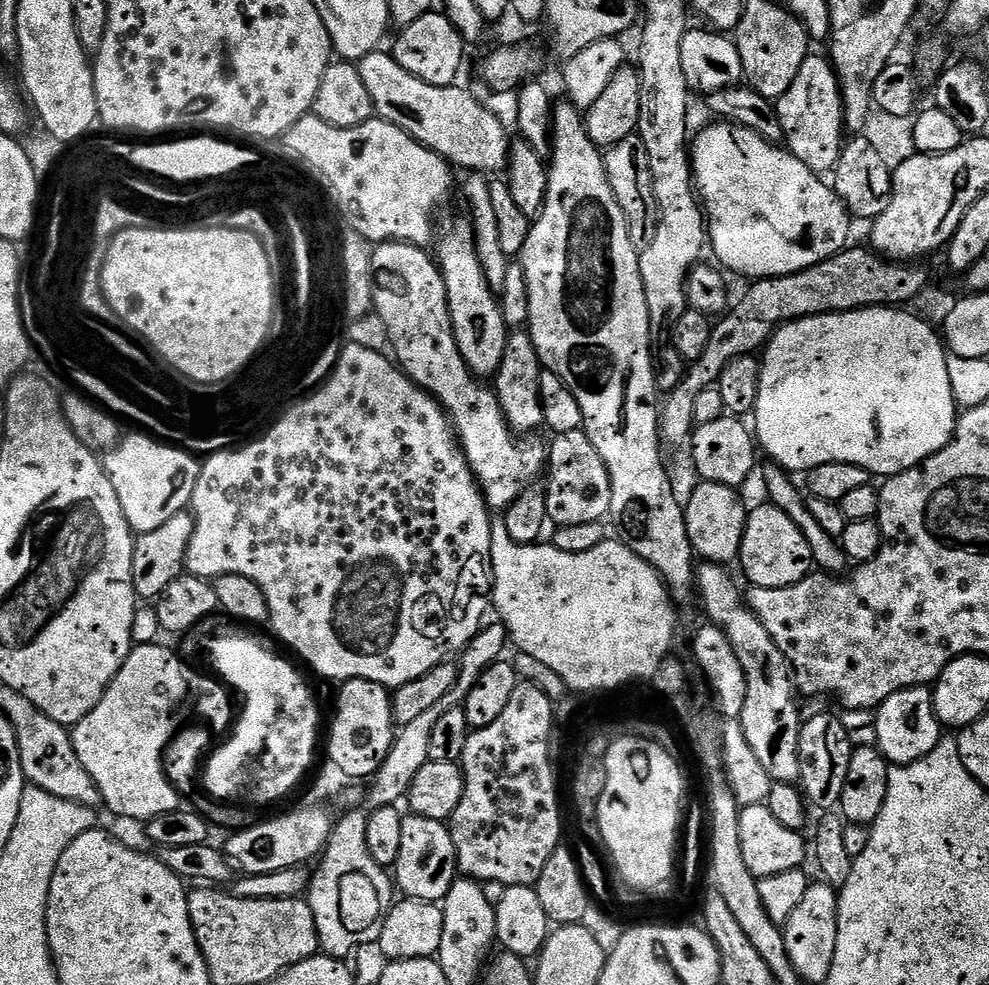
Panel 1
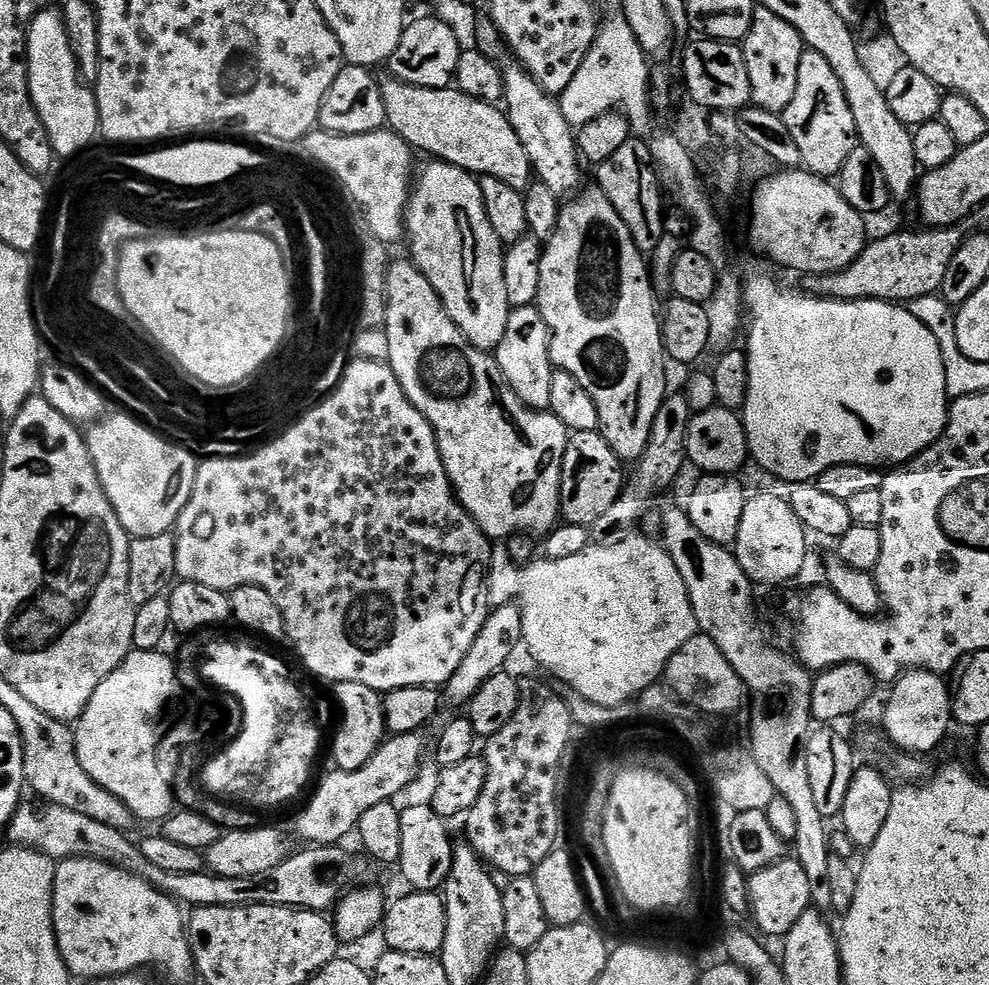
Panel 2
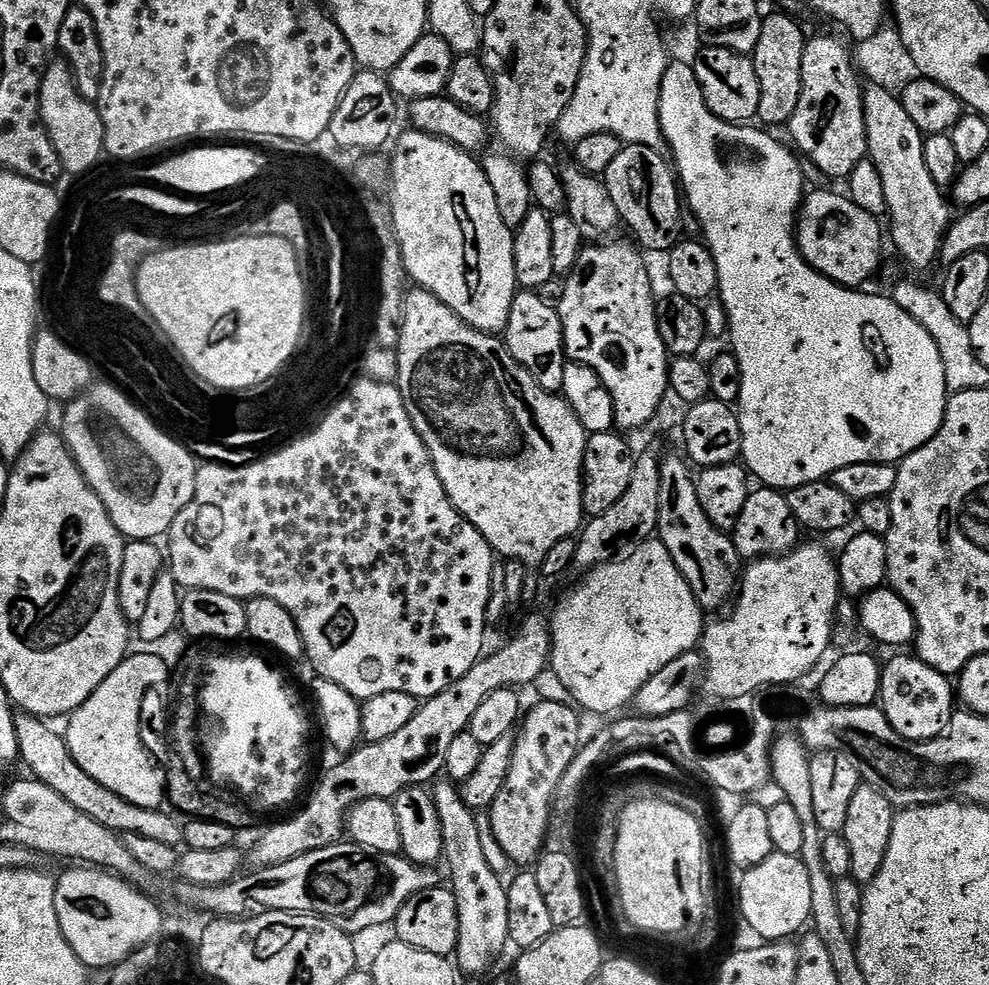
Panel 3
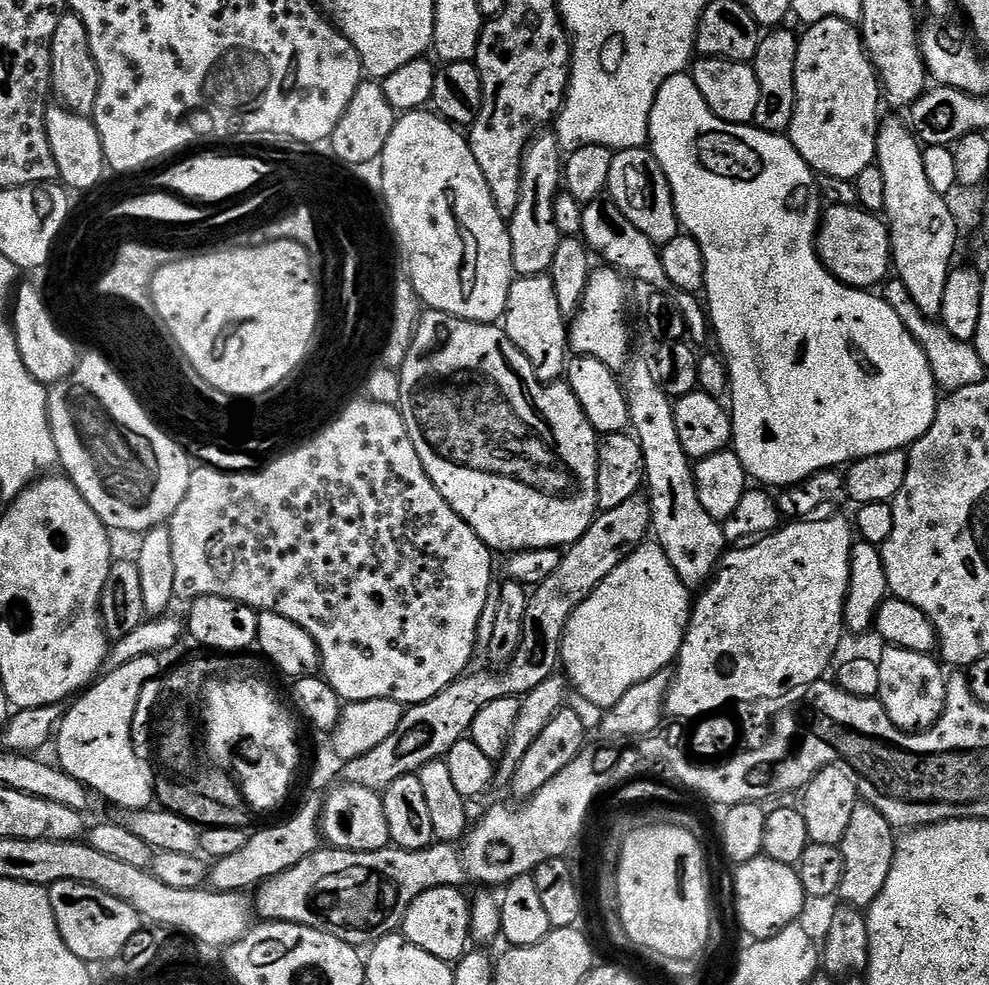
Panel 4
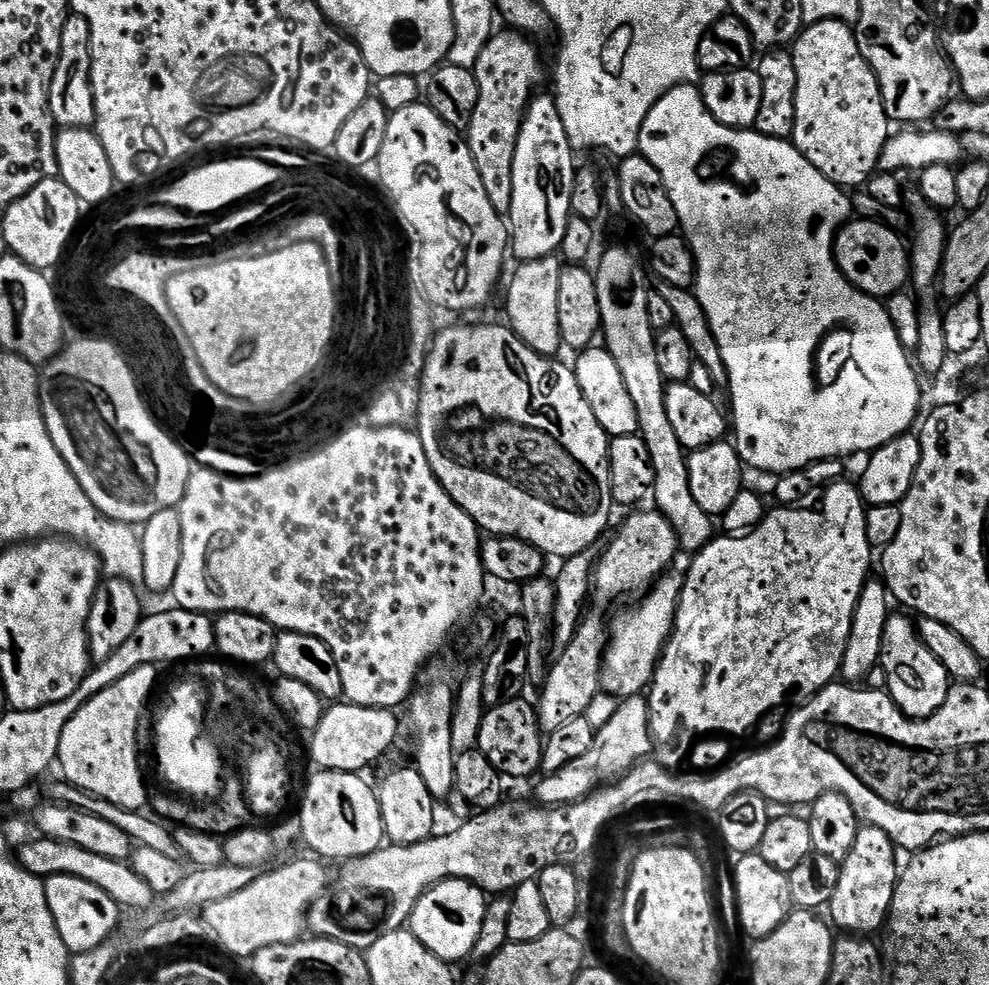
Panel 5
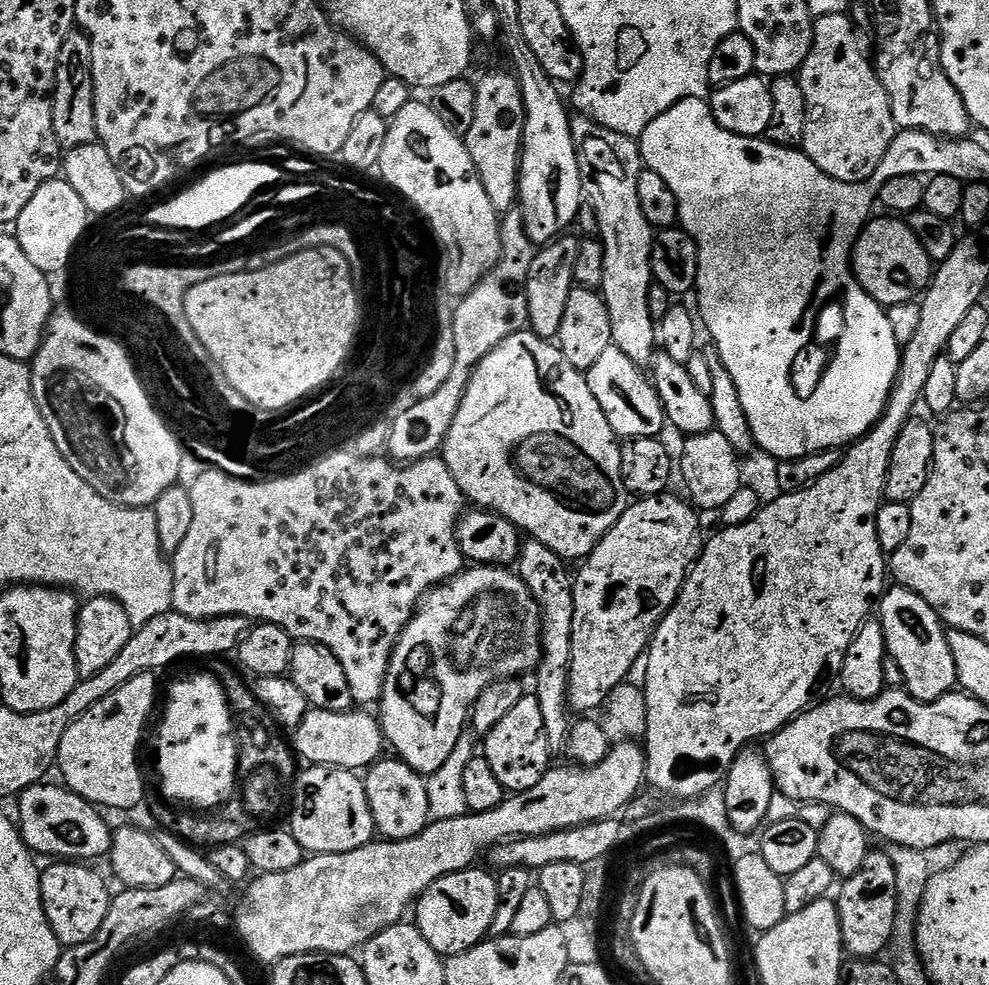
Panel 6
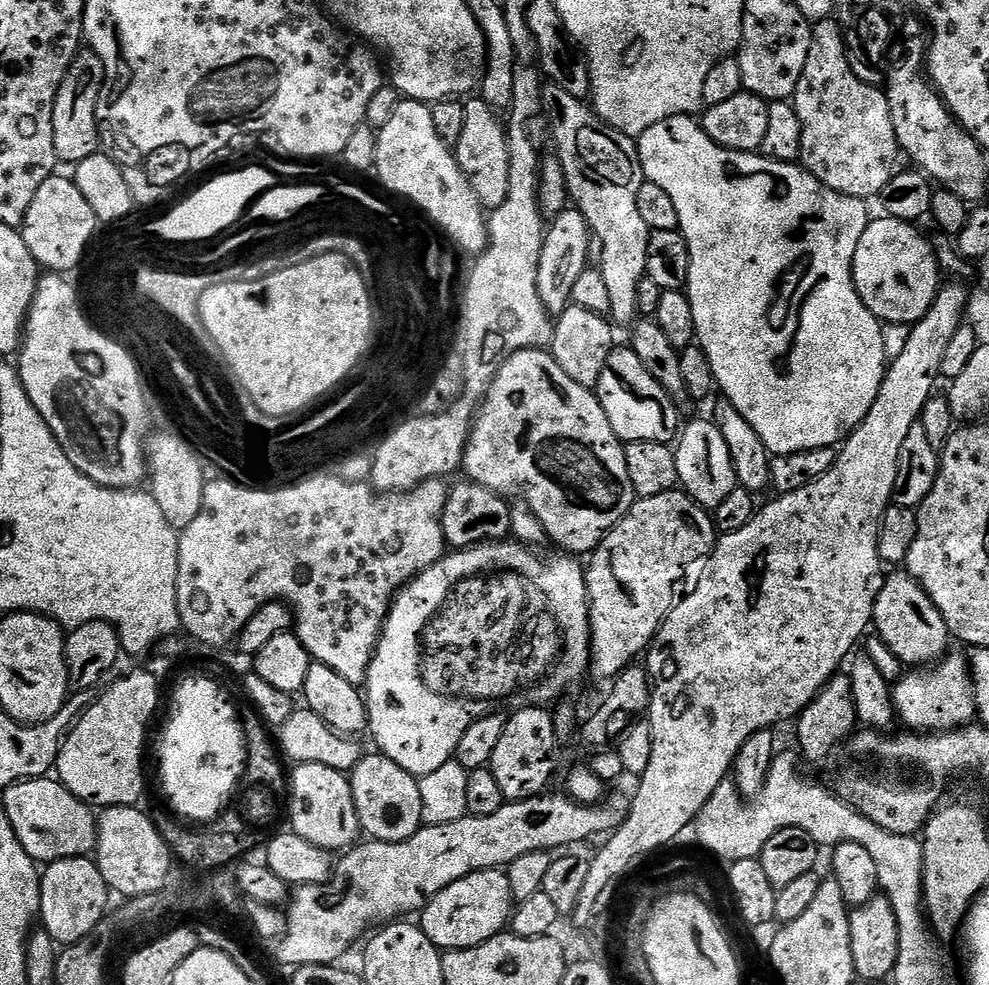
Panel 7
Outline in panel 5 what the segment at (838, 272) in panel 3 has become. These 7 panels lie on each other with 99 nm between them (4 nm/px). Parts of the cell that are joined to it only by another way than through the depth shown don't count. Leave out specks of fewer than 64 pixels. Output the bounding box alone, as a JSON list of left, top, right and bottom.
[834,218,910,298]

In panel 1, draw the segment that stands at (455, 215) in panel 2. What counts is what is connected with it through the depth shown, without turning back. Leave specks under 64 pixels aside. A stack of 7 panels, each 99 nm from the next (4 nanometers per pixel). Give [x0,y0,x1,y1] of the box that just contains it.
[438,219,510,378]

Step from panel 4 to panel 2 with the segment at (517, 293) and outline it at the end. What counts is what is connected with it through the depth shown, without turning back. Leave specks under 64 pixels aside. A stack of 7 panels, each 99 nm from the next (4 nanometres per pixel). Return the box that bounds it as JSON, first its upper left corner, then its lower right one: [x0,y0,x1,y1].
[494,307,554,412]

